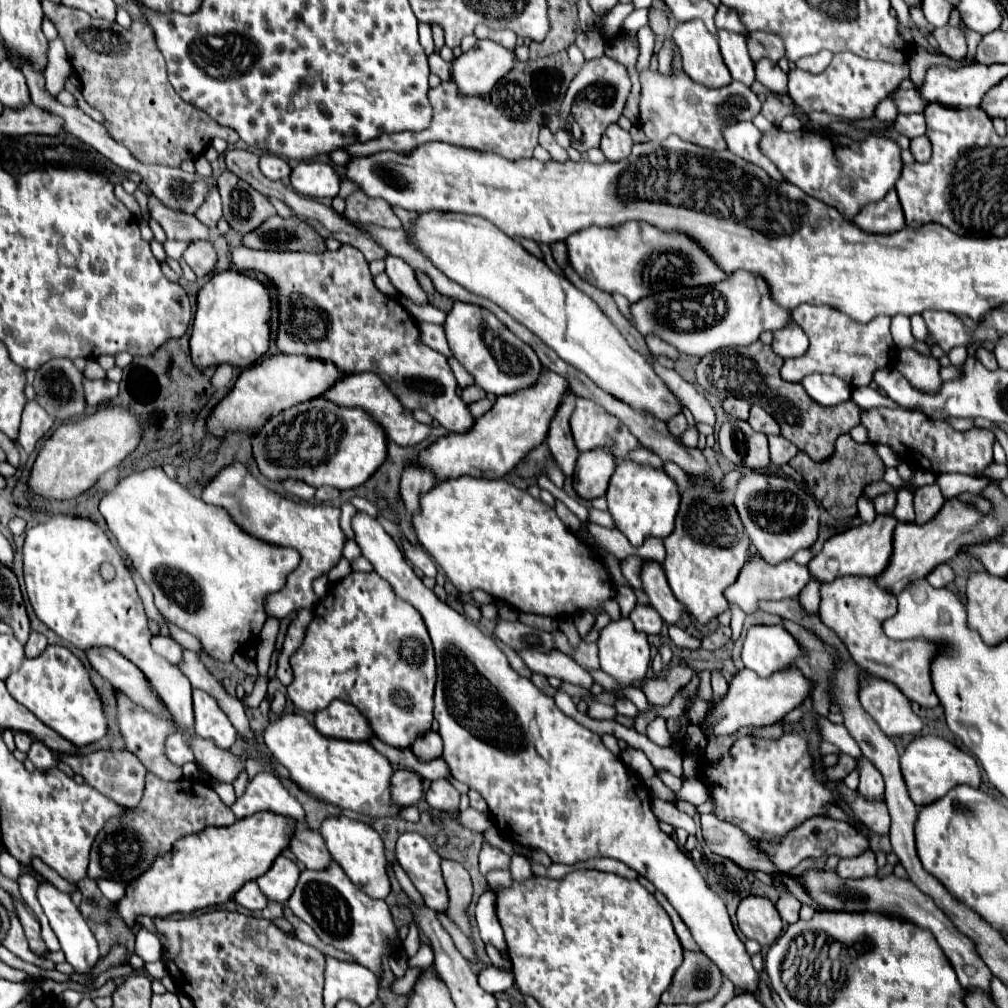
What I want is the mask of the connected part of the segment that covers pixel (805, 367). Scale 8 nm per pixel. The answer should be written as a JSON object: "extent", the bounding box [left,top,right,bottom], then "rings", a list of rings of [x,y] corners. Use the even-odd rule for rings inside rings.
{"extent":[781,305,897,387],"rings":[[[801,305],[793,309],[793,321],[803,327],[809,337],[809,349],[797,359],[787,359],[781,367],[781,379],[797,383],[805,373],[831,373],[845,379],[851,387],[863,387],[873,381],[873,373],[883,367],[893,367],[897,359],[897,347],[889,333],[891,317],[879,315],[869,323],[855,323],[849,315],[841,315],[835,307],[825,305]]]}

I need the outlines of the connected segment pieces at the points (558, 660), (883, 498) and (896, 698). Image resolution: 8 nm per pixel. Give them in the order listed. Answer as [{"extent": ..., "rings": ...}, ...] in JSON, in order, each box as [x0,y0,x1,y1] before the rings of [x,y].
[{"extent":[517,651,593,689],"rings":[[[517,651],[523,663],[545,677],[557,677],[561,681],[569,681],[573,685],[579,685],[583,689],[589,689],[593,685],[593,677],[583,671],[571,657],[563,655],[561,651],[551,651],[551,653],[539,653],[539,651]]]},{"extent":[873,491,895,513],"rings":[[[889,491],[889,493],[883,493],[883,495],[875,497],[873,505],[875,505],[877,513],[893,513],[893,509],[895,509],[895,491]]]},{"extent":[859,677,923,737],"rings":[[[867,677],[861,683],[859,699],[887,737],[919,733],[923,723],[913,713],[909,699],[889,681]]]}]

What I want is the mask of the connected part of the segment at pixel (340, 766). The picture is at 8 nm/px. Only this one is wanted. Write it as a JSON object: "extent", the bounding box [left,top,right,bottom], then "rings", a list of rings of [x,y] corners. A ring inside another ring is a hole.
{"extent":[263,713,401,817],"rings":[[[283,713],[263,731],[263,741],[273,757],[289,769],[291,779],[317,799],[351,809],[367,817],[397,817],[401,807],[391,801],[391,763],[369,743],[323,737],[315,725],[299,713]]]}

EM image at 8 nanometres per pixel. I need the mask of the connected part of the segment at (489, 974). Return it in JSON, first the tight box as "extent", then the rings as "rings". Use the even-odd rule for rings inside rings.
{"extent":[479,967,513,995],"rings":[[[489,967],[479,973],[479,985],[493,995],[503,993],[513,985],[513,975],[507,971],[499,971],[495,967]]]}

